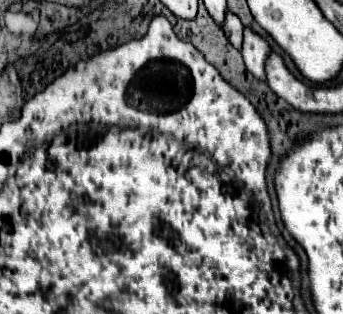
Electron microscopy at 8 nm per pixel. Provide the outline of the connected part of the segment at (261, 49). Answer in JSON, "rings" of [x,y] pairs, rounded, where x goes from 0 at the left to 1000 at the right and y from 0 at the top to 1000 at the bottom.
{"rings":[[[711,86],[711,131],[706,131],[706,182],[711,182],[711,201],[717,201],[717,220],[752,245],[752,252],[776,252],[776,232],[770,232],[770,188],[776,175],[787,169],[787,143],[752,111],[741,105],[735,92]]]}

